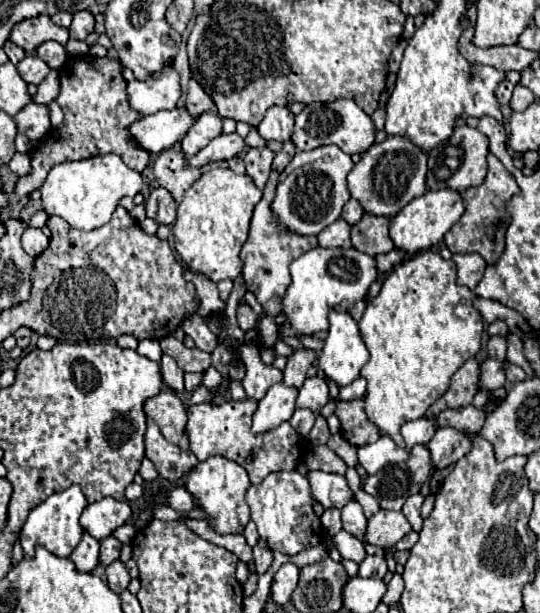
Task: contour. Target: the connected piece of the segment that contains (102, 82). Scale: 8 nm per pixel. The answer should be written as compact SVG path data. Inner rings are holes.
M90 54L84 56L70 56L66 64L60 68L60 94L56 98L64 112L64 126L58 130L50 130L42 138L42 150L32 154L32 172L22 176L16 184L16 196L24 198L30 192L38 190L48 172L62 162L68 160L84 160L96 154L118 154L130 168L142 172L148 162L150 154L140 150L128 136L128 124L142 118L136 110L130 108L126 98L126 80L122 76L122 64L112 58L94 58Z

